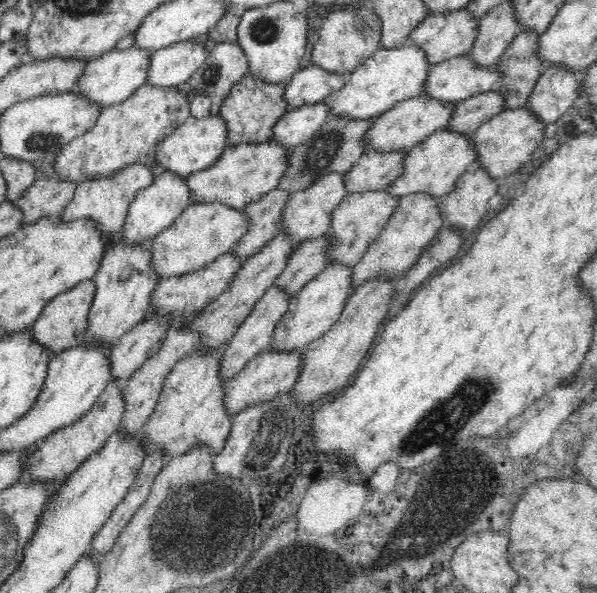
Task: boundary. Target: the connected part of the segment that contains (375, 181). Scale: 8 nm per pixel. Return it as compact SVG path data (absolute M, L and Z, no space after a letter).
M366 150L363 157L344 174L345 188L349 194L388 188L399 179L404 169L408 150Z

